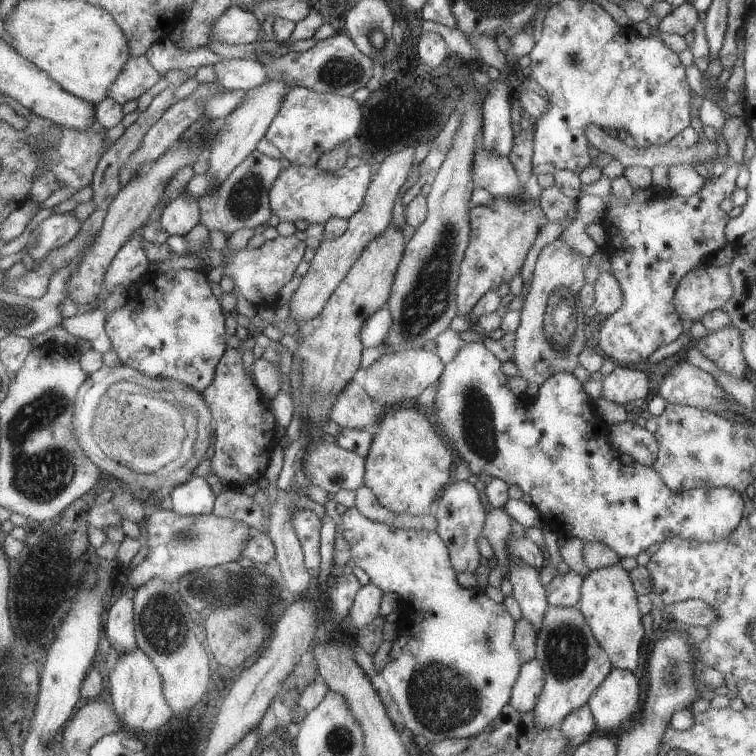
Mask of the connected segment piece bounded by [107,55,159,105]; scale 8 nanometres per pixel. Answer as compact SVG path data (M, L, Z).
M145 55L129 57L124 62L119 76L107 90L107 97L122 105L128 100L136 99L145 90L159 80L158 72L149 64Z

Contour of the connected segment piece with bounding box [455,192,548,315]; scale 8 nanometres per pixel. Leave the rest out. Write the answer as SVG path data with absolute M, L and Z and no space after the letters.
M524 192L511 198L492 198L488 206L471 205L468 217L471 227L469 244L459 263L455 285L457 315L468 315L485 292L495 291L501 284L508 284L519 273L540 228L548 222L538 200L529 198Z

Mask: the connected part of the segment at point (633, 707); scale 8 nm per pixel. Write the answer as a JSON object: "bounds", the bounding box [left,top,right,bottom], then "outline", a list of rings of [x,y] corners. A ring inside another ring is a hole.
{"bounds":[586,669,639,734],"outline":[[[612,669],[586,706],[601,734],[620,729],[639,717],[639,682],[631,672]]]}

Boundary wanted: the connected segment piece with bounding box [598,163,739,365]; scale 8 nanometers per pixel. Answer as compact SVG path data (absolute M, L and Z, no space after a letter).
M729 164L720 176L704 180L701 188L688 196L677 193L670 193L669 196L659 194L647 202L633 199L623 202L612 194L607 197L607 208L604 208L605 216L601 225L605 226L608 237L606 252L610 259L609 272L621 288L623 302L619 310L607 316L598 330L598 345L605 356L613 358L619 365L644 363L659 346L669 344L682 334L673 304L675 288L684 274L698 264L708 262L712 255L727 243L724 228L728 217L721 211L719 204L721 200L730 198L736 190L738 172L739 164Z

